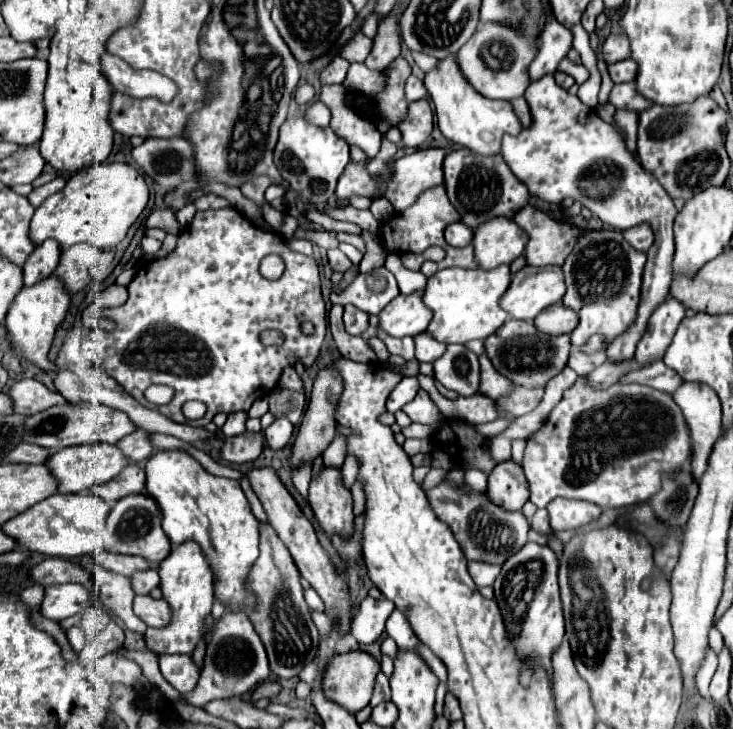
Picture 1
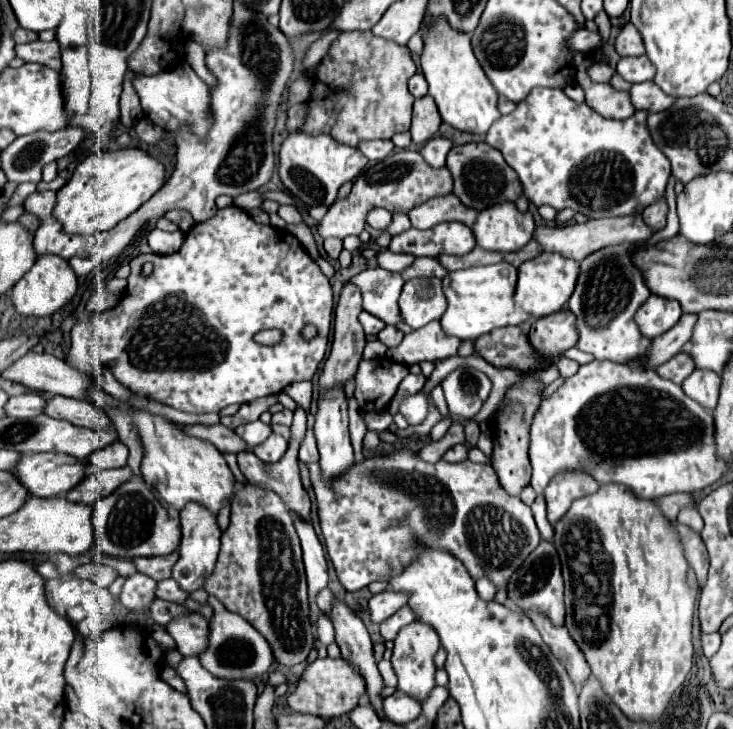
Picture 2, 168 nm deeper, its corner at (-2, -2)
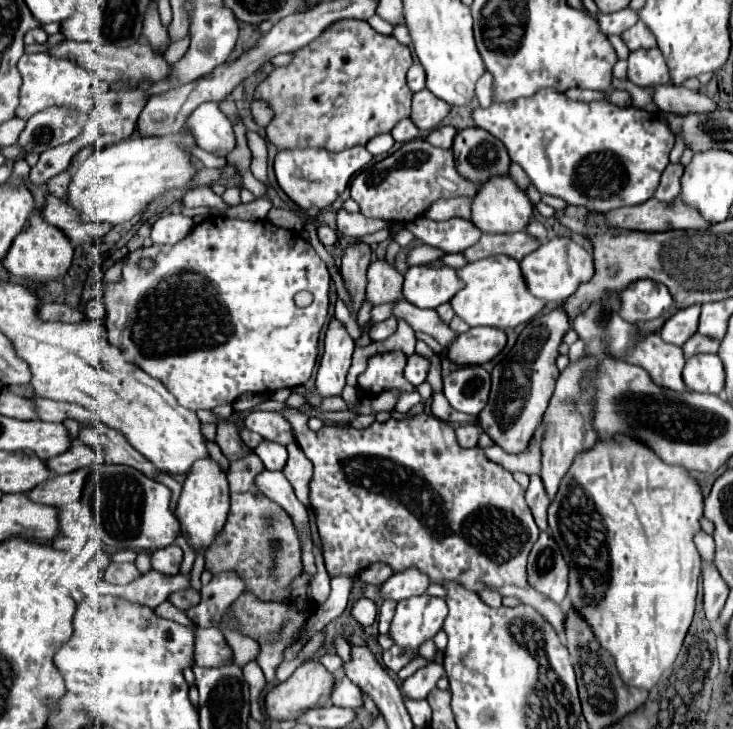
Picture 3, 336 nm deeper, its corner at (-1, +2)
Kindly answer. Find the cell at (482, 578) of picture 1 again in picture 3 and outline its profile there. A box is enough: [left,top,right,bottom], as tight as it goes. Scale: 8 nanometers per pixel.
[478,588,502,608]

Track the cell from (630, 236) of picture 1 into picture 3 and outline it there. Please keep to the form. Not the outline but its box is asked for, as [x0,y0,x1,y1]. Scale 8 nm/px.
[654,164,684,202]

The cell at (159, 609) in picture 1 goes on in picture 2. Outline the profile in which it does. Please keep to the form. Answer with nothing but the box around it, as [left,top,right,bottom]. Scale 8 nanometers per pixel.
[167,614,209,656]

